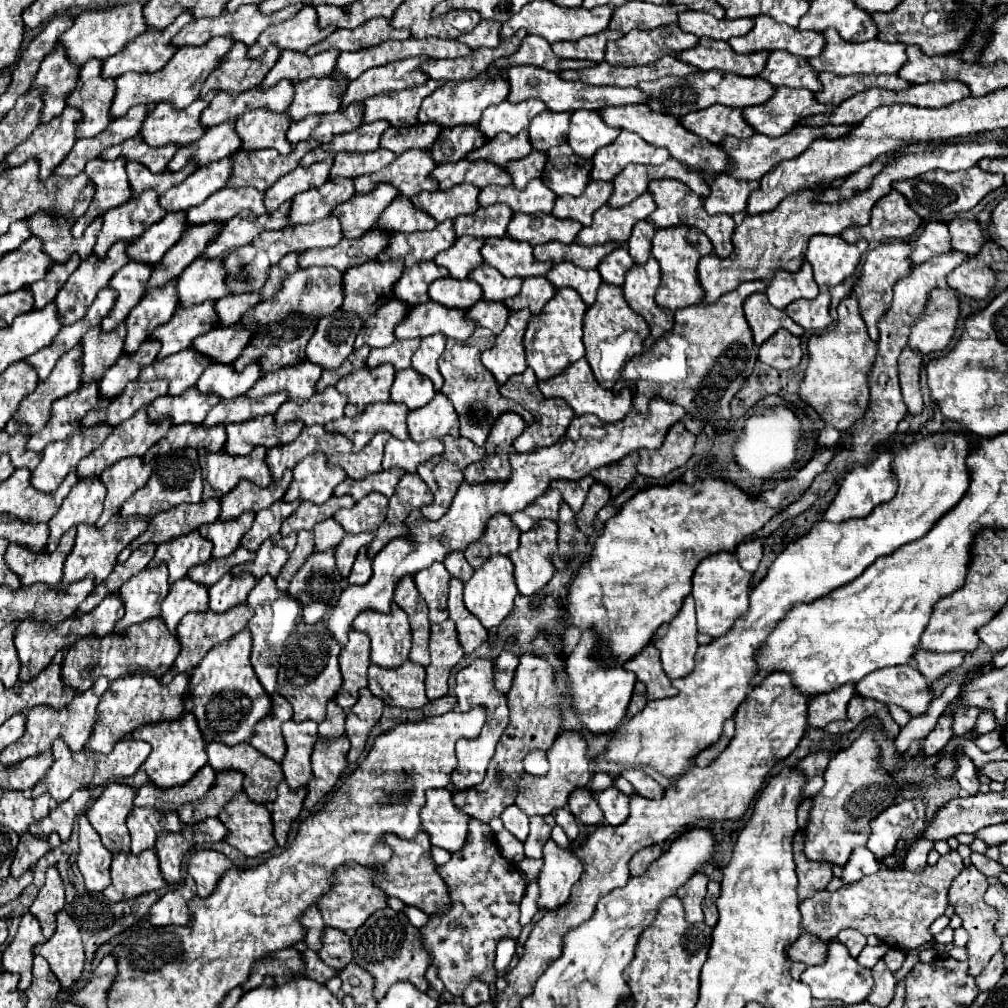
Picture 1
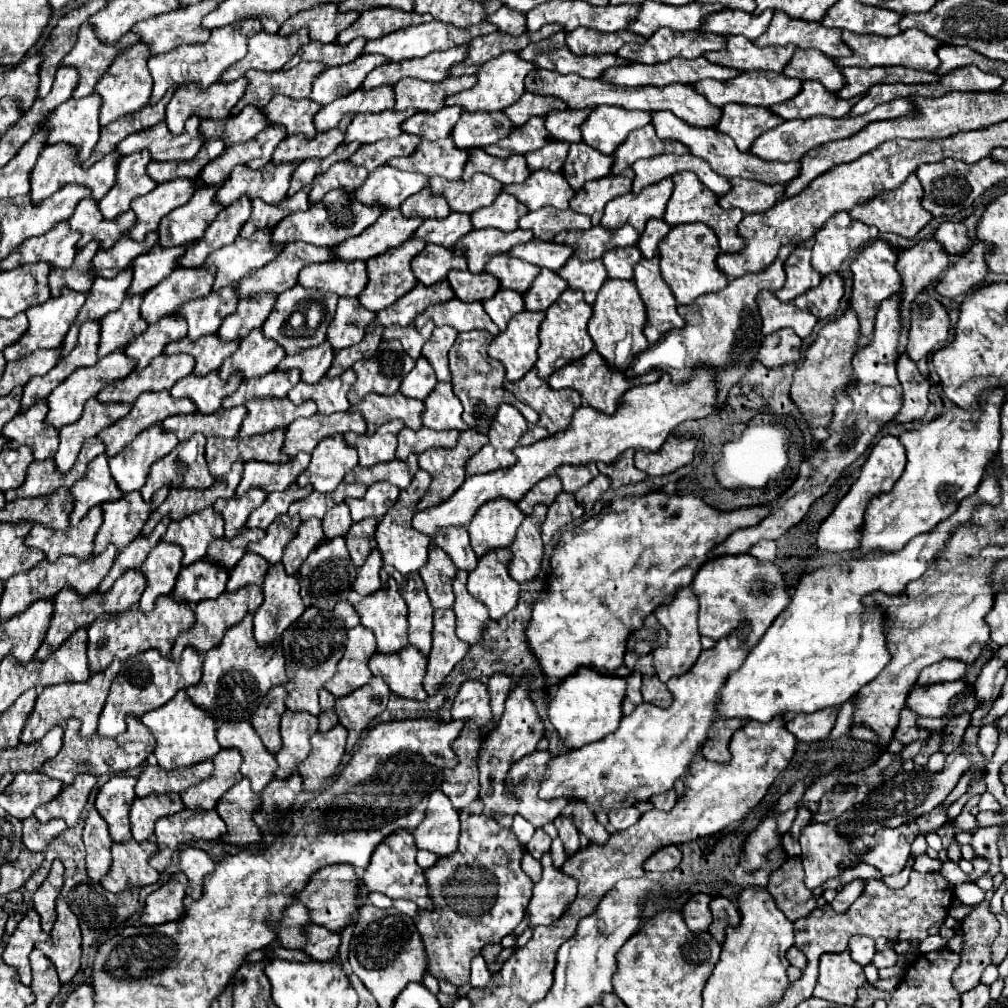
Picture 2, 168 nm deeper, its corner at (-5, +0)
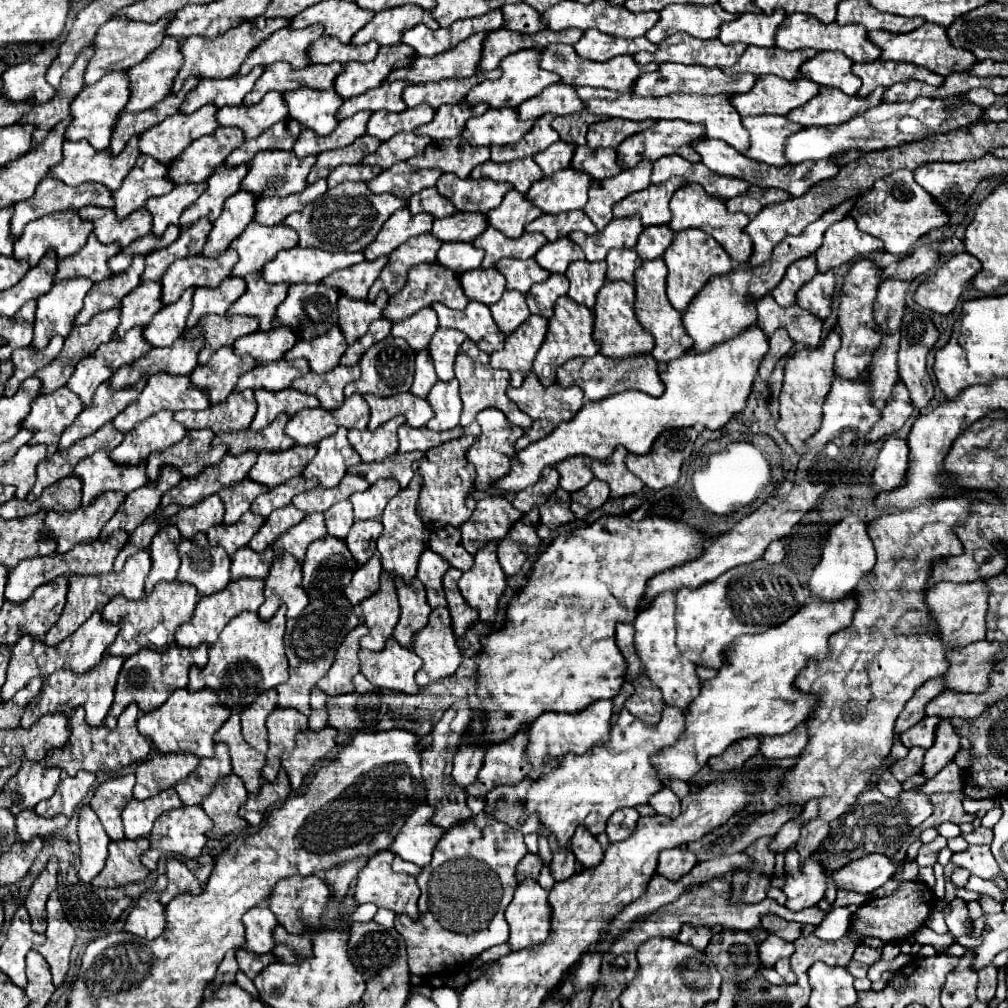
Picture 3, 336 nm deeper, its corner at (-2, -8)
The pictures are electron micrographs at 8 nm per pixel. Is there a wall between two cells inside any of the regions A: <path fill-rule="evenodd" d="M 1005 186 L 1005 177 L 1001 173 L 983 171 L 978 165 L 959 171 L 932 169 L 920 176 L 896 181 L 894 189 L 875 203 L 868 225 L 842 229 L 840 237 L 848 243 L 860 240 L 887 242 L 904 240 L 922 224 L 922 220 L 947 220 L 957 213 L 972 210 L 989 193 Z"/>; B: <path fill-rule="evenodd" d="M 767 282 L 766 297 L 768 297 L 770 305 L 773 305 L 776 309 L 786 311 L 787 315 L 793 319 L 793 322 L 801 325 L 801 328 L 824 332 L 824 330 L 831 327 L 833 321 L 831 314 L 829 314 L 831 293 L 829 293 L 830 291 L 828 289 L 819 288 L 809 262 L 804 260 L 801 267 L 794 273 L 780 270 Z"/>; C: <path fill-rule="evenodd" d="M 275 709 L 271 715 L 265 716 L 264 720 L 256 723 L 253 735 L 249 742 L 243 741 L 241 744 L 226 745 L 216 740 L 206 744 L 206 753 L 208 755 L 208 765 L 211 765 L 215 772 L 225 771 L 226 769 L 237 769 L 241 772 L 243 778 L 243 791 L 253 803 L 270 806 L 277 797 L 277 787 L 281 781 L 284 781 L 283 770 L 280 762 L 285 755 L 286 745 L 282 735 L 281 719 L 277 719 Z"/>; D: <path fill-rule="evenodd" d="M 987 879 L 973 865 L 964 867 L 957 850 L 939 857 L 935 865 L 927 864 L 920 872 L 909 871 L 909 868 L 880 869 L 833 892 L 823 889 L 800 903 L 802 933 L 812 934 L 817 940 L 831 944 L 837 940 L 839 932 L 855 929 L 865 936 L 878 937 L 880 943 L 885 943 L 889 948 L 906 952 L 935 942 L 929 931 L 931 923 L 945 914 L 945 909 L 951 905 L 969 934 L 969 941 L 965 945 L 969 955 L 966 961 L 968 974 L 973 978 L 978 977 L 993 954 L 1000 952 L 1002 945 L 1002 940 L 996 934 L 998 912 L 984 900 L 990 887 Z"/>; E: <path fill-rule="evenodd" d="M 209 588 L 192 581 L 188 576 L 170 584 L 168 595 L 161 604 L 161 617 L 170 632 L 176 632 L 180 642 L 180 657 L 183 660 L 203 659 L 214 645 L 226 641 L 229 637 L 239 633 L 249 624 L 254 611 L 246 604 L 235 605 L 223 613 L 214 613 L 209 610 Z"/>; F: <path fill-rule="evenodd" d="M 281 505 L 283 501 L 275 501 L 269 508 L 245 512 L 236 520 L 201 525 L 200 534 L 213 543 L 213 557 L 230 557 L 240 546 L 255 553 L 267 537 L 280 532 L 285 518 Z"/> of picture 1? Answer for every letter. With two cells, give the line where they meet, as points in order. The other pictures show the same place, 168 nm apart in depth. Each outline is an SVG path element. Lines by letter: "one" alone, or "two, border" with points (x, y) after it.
A: two, border (894, 189), (905, 197), (910, 207), (922, 219)
B: two, border (820, 289), (813, 298), (793, 300), (784, 310)
C: two, border (249, 742), (254, 748), (279, 763)
D: two, border (964, 867), (951, 882), (947, 891), (947, 900), (950, 904)
E: two, border (208, 610), (190, 611), (178, 623), (175, 628), (176, 631)
F: two, border (256, 512), (251, 526), (240, 539), (240, 545)

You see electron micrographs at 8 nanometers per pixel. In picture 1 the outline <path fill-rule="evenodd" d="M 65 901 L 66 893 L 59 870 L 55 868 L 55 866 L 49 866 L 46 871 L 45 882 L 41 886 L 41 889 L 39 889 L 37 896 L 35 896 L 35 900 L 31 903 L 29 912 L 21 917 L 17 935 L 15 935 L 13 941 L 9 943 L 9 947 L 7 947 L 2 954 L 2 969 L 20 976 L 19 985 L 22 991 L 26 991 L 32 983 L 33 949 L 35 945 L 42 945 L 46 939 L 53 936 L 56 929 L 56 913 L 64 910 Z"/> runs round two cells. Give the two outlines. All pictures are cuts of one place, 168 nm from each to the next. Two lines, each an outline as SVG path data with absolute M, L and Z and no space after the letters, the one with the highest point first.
M49 866L45 882L29 907L29 912L39 920L45 939L53 936L56 929L56 913L64 910L65 901L66 893L59 870L55 866Z
M30 912L19 922L17 935L2 954L2 969L20 976L20 989L26 991L31 985L35 945L45 943L39 920Z

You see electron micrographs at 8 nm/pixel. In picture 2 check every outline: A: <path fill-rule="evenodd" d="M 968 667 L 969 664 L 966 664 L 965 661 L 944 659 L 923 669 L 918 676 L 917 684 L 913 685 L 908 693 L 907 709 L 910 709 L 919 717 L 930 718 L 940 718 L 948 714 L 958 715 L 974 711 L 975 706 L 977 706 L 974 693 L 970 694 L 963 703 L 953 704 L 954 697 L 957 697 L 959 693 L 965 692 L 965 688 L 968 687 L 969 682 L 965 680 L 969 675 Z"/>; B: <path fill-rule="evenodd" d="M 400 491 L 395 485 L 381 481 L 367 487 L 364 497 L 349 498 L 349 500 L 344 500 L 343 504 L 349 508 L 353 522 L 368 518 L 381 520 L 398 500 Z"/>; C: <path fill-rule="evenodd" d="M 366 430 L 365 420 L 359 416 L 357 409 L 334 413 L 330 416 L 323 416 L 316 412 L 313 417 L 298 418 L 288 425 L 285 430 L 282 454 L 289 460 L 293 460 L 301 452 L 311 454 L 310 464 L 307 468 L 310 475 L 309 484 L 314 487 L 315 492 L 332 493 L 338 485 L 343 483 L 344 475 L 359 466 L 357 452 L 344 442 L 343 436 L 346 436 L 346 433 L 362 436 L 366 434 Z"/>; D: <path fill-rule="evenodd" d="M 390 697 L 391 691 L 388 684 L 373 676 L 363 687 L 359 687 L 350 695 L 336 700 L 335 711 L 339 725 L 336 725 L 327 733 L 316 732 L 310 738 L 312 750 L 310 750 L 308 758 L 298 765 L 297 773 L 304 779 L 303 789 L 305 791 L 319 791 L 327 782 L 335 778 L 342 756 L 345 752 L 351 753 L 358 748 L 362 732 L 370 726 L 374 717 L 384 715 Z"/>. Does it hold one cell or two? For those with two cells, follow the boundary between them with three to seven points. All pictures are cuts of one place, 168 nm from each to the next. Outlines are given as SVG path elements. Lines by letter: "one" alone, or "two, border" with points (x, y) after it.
A: two, border (964, 679), (934, 682), (925, 685), (917, 684)
B: one
C: two, border (342, 436), (327, 436), (310, 453)
D: two, border (339, 724), (346, 731), (345, 751)

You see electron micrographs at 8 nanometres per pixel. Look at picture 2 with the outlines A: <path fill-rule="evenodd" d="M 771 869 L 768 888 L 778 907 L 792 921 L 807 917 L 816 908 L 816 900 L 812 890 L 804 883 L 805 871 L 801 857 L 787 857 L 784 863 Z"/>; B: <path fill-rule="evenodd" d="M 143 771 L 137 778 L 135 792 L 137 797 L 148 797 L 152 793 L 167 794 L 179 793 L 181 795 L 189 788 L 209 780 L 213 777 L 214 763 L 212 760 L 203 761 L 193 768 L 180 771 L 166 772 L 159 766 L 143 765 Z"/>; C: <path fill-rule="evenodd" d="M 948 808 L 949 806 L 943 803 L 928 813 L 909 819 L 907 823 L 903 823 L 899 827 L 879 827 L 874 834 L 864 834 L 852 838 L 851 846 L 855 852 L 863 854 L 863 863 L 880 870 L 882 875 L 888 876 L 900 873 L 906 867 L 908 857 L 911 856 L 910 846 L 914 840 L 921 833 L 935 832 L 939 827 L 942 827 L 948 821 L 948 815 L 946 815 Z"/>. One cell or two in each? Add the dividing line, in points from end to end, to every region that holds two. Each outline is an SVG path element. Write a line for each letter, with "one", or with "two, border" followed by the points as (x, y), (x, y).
A: one
B: one
C: one

